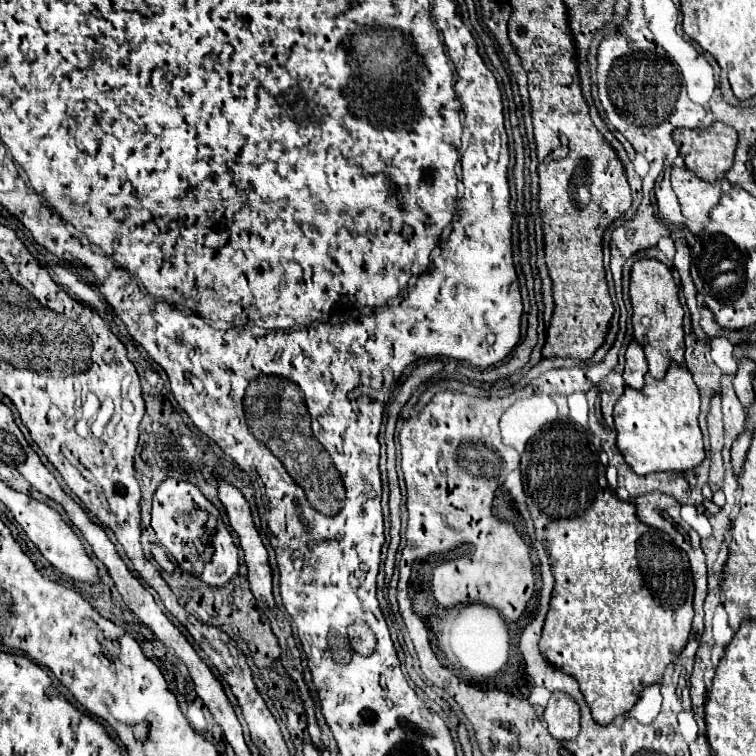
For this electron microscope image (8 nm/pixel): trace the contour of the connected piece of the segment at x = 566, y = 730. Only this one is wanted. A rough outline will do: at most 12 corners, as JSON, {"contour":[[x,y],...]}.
{"contour":[[554,691],[544,721],[556,739],[580,731],[580,707],[568,693]]}

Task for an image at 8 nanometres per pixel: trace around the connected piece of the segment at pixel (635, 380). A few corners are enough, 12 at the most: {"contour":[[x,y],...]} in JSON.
{"contour":[[638,341],[626,349],[624,381],[632,389],[644,387],[648,361]]}

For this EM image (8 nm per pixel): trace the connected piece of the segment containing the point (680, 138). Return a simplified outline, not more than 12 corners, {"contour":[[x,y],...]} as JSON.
{"contour":[[722,121],[676,129],[686,167],[708,181],[734,163],[738,133]]}

